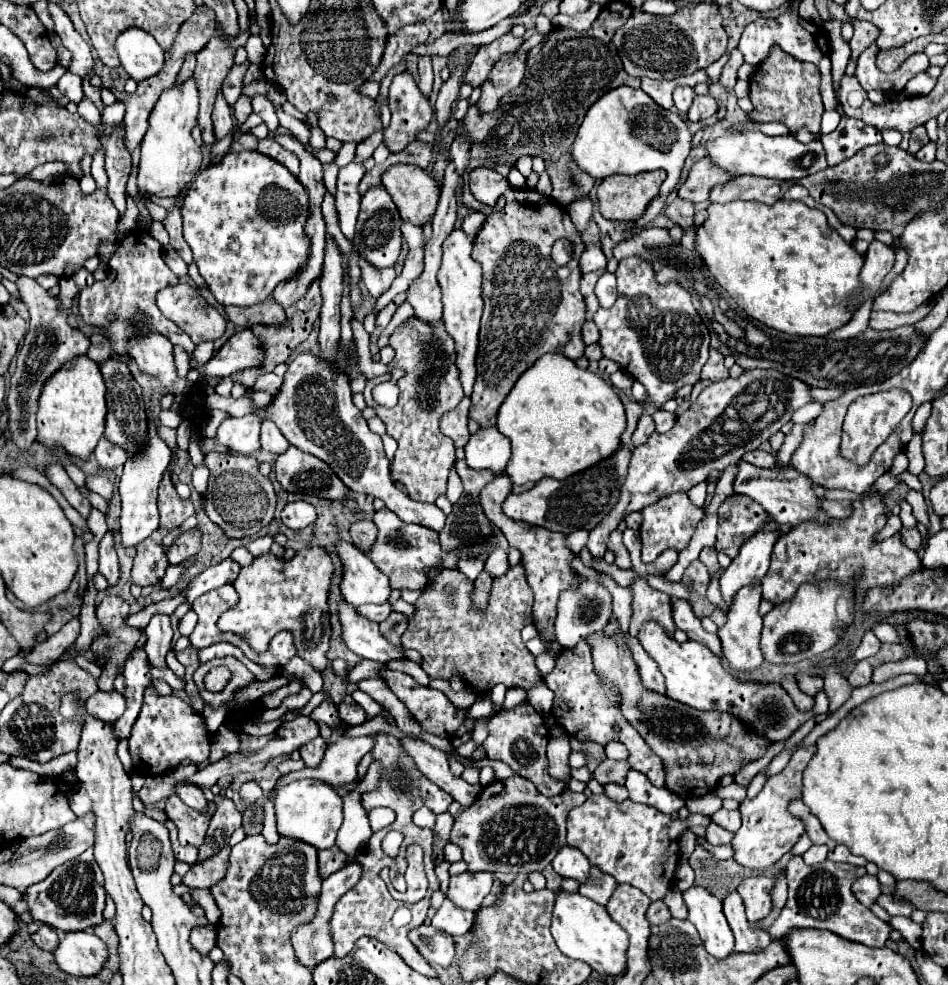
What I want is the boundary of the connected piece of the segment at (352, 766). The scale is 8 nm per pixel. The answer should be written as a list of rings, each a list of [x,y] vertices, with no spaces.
[[[360,737],[360,739],[348,739],[346,743],[340,743],[336,739],[334,743],[328,745],[326,755],[322,763],[316,769],[304,767],[302,771],[294,771],[282,777],[282,783],[290,783],[300,777],[314,777],[314,779],[324,779],[332,785],[344,785],[344,783],[354,783],[356,781],[356,769],[360,759],[372,749],[374,741],[372,737]]]

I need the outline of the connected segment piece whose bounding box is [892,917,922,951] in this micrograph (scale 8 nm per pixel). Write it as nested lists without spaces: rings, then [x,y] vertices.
[[[892,917],[892,927],[897,929],[902,937],[917,951],[922,951],[921,934],[922,927],[907,917]]]

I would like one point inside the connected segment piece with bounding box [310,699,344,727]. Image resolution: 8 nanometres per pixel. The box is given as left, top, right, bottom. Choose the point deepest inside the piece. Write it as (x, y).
(327, 713)

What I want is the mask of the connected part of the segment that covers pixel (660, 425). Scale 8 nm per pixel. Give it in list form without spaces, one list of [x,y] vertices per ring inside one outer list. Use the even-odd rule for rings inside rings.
[[[656,411],[652,417],[654,417],[658,433],[666,433],[674,425],[674,421],[676,421],[676,415],[668,413],[668,411]]]

